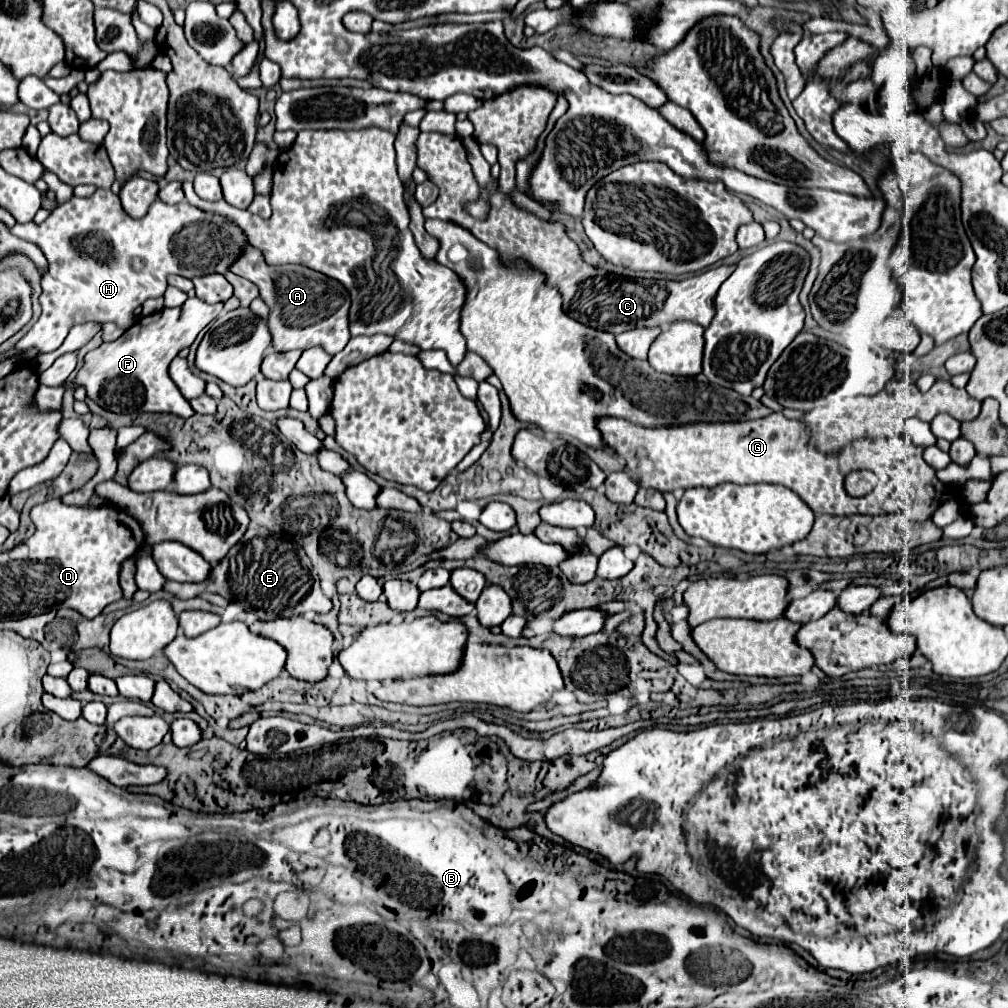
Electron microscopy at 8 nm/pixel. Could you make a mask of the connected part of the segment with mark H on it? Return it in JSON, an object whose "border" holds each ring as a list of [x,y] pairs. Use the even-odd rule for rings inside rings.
{"border":[[[97,188],[89,198],[67,200],[39,226],[35,222],[15,224],[9,232],[39,246],[49,262],[39,298],[43,314],[15,344],[15,350],[35,346],[39,352],[57,350],[73,324],[115,322],[129,328],[137,306],[165,294],[167,276],[225,274],[241,254],[241,242],[245,242],[237,224],[225,216],[201,212],[189,202],[169,206],[155,200],[143,218],[131,218],[125,214],[119,196],[103,188]]]}

